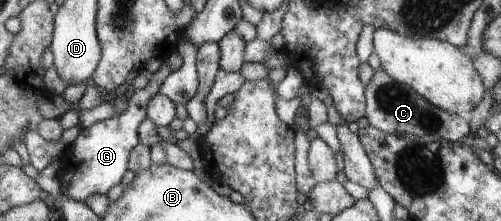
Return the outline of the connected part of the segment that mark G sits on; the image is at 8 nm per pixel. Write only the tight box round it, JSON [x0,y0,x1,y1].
[59,61,171,203]

